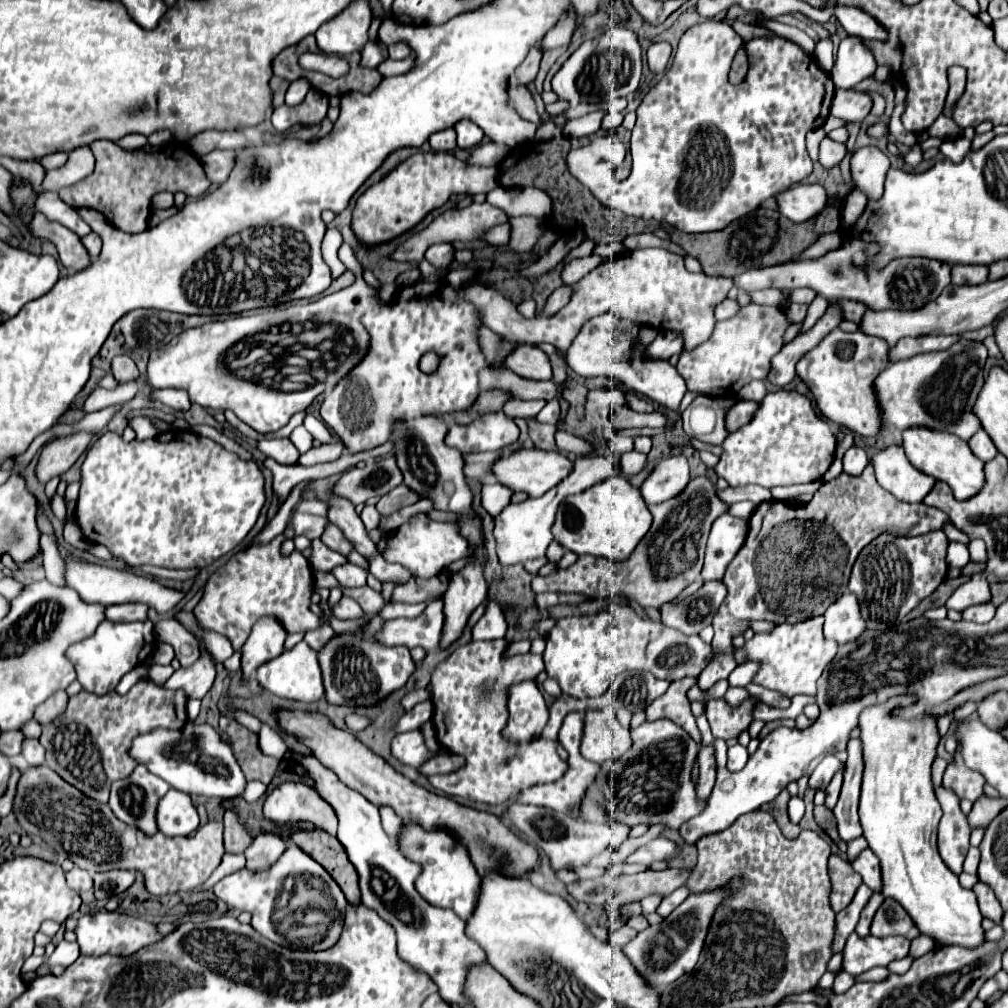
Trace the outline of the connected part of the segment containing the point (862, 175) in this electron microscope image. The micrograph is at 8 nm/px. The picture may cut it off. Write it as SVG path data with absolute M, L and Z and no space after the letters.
M861 147L851 157L851 175L855 187L863 189L869 199L877 199L883 193L885 173L889 171L889 157L877 147Z

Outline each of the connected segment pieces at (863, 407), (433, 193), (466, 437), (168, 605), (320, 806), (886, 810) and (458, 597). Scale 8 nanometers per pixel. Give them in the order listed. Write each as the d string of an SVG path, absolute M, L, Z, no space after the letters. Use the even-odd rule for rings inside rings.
M833 329L811 351L797 361L797 377L809 387L821 417L843 425L859 435L875 435L881 419L877 417L877 399L873 397L873 379L889 365L889 345L877 337L865 337L861 331L843 333Z
M417 153L411 155L409 159L405 159L399 167L395 167L385 179L373 183L355 203L353 209L353 219L351 219L351 229L353 235L357 237L357 241L361 245L367 247L375 247L381 243L389 243L391 239L403 235L405 231L413 229L427 213L431 213L433 209L439 209L441 205L447 203L447 199L453 193L489 193L491 189L495 189L499 185L497 181L497 169L495 167L475 167L475 165L465 165L463 161L455 159L451 153Z
M487 413L471 421L469 425L451 425L445 437L449 447L461 453L477 451L499 451L509 447L519 437L519 427L505 413Z
M67 561L67 585L71 589L75 589L83 601L89 603L101 603L101 605L113 605L113 603L147 603L149 607L155 607L159 613L167 613L173 607L177 607L177 603L183 599L183 593L163 587L153 579L147 577L139 577L127 571L117 571L117 569L109 569L103 565L93 565L93 563L75 563L75 561Z
M281 783L263 803L263 815L275 823L307 821L327 833L337 833L337 817L329 803L305 783Z
M915 695L891 697L881 705L871 705L859 715L861 729L861 749L863 749L863 779L859 797L859 821L863 827L863 837L869 849L881 861L883 873L883 895L891 895L903 905L911 915L915 925L923 935L929 935L937 945L965 945L977 947L983 943L983 915L977 907L977 897L973 891L959 885L957 875L943 863L937 851L937 825L941 819L941 805L933 791L931 763L937 757L937 745L941 741L937 719L923 715L917 719L905 719L895 713L895 709L905 709L917 703Z
M467 565L463 571L451 577L449 589L443 597L445 627L441 631L439 649L449 647L455 639L461 637L469 615L487 597L487 591L489 587L483 577L483 565Z

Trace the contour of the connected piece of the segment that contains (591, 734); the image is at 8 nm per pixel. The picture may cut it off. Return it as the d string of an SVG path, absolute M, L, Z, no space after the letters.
M605 705L603 709L587 709L581 713L585 721L581 755L585 759L601 763L607 759L617 759L629 749L629 729L617 721L615 709L611 705Z

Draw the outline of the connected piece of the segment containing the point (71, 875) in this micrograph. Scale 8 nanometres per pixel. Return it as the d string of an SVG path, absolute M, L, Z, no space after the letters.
M73 867L66 873L66 881L73 891L89 891L93 887L91 875L79 867Z

